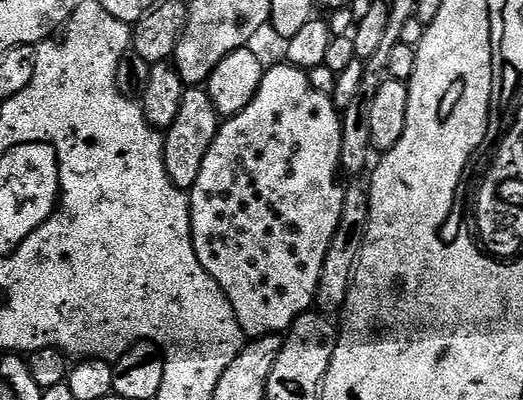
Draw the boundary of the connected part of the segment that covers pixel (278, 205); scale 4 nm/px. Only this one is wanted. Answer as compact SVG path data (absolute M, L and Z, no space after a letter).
M281 61L278 67L270 66L261 79L251 105L247 105L247 109L243 109L237 115L226 118L218 126L215 141L211 149L207 149L207 157L203 157L203 169L199 169L199 177L192 191L188 192L193 248L199 265L207 269L207 273L211 273L219 289L223 289L231 309L235 309L241 332L249 339L258 339L260 335L281 335L288 331L297 318L314 306L319 277L323 273L323 261L335 237L335 229L339 229L345 200L342 184L337 184L337 175L339 176L341 171L341 116L342 112L334 105L332 98L319 93L311 85L308 71L302 71L300 67L292 66L285 61Z

